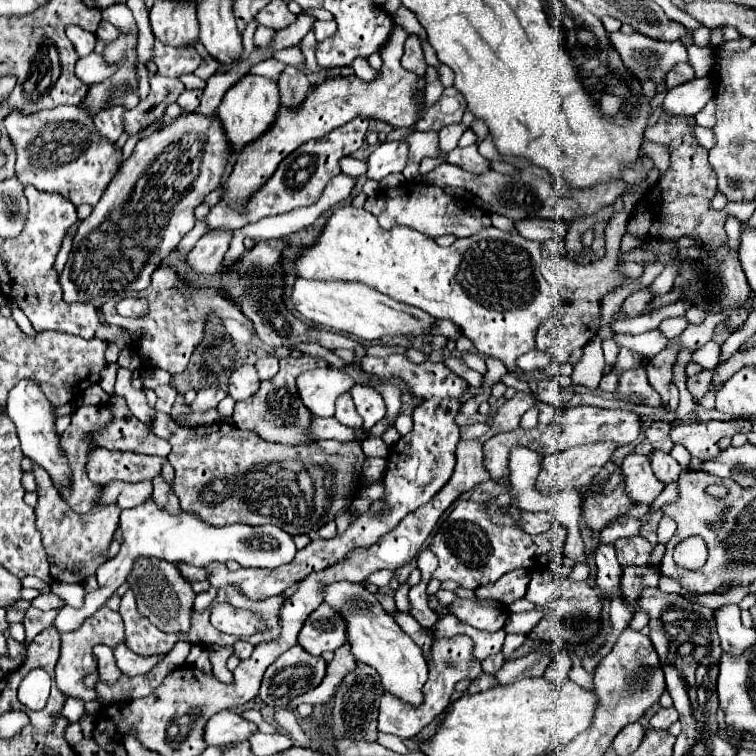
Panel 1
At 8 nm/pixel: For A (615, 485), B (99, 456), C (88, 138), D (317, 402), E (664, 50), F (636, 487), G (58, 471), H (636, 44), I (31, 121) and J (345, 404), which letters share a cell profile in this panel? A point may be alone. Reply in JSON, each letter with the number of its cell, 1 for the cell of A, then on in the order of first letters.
{"A":1,"B":2,"C":3,"D":4,"E":5,"F":6,"G":7,"H":5,"I":3,"J":8}

